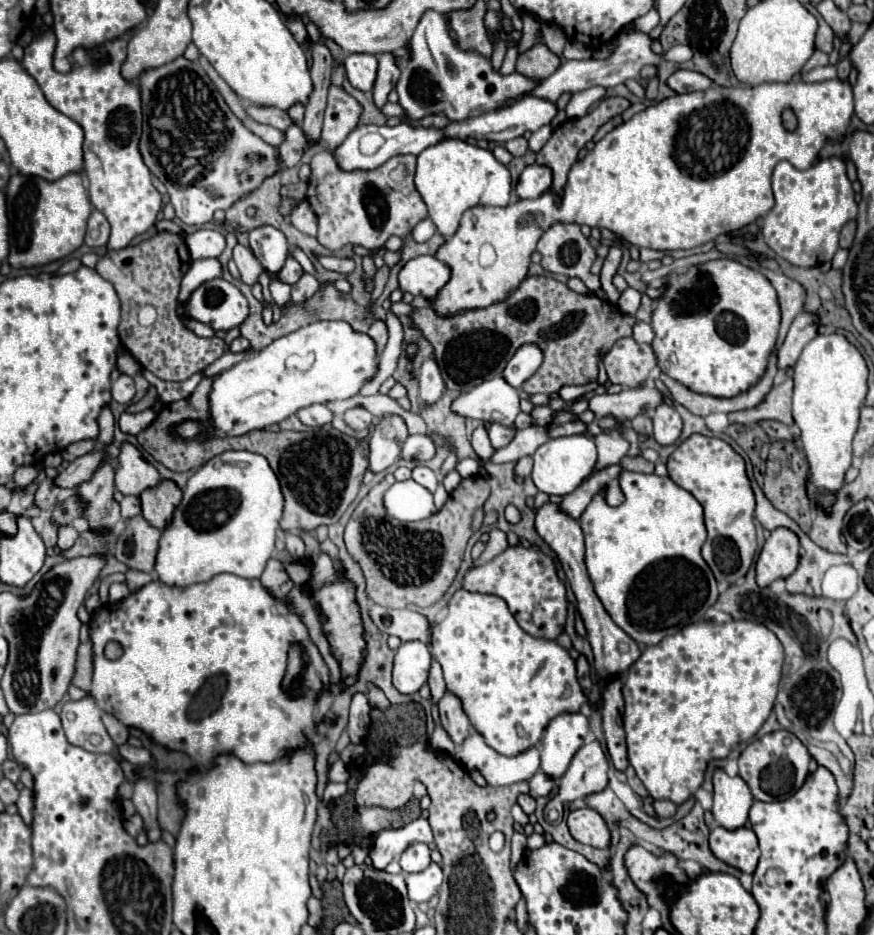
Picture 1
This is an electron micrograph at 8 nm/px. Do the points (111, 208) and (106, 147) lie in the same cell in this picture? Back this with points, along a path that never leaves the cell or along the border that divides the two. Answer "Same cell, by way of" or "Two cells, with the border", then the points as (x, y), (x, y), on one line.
Same cell, by way of (114, 191)

